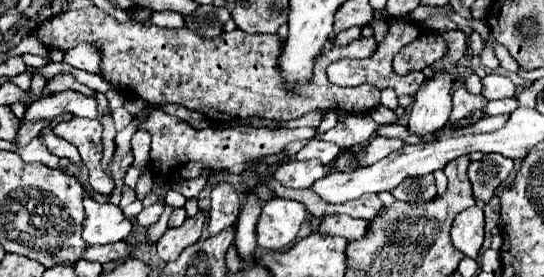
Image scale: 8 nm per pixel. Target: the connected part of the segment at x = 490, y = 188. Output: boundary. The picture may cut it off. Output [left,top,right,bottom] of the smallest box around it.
[468,155,514,201]

